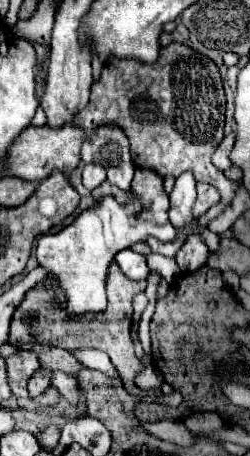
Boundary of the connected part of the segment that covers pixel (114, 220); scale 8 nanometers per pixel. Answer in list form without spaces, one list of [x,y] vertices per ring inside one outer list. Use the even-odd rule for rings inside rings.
[[[137,170],[131,190],[139,196],[139,200],[123,206],[113,198],[105,198],[93,208],[85,210],[73,224],[63,228],[57,234],[43,234],[37,242],[37,260],[41,266],[57,272],[57,280],[65,290],[69,300],[69,310],[73,314],[85,312],[101,312],[107,306],[105,298],[105,274],[113,256],[129,248],[135,242],[145,240],[147,236],[155,236],[163,242],[177,240],[177,230],[169,222],[169,196],[163,190],[163,180],[157,178],[153,170]],[[147,226],[147,230],[143,228]],[[145,234],[145,236],[143,236]],[[143,236],[143,238],[141,238]]]

